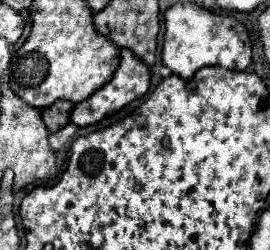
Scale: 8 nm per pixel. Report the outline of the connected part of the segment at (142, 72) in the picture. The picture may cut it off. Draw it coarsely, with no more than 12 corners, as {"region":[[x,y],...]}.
{"region":[[121,50],[113,78],[75,104],[71,122],[89,126],[149,90],[149,66]]}

